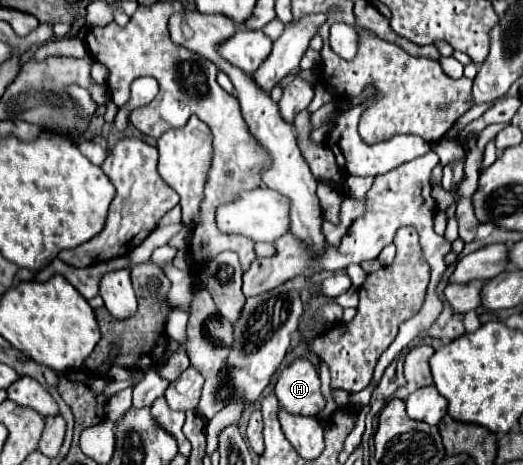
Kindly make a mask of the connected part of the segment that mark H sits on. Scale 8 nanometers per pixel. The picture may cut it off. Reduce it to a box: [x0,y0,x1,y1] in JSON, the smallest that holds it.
[274,358,326,418]

